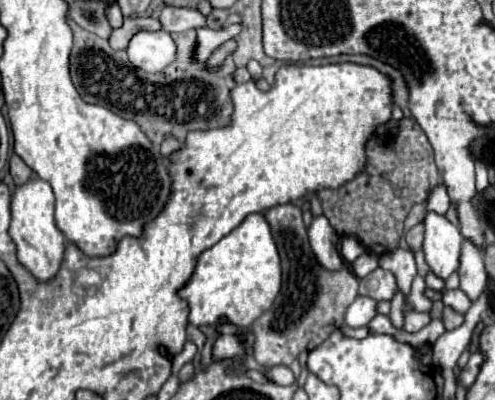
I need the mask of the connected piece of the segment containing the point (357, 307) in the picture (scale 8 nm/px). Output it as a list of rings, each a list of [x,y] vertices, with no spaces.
[[[358,295],[354,299],[354,303],[346,309],[346,315],[344,315],[344,325],[348,327],[364,327],[368,325],[376,315],[376,301],[370,299],[370,297],[362,297]]]

